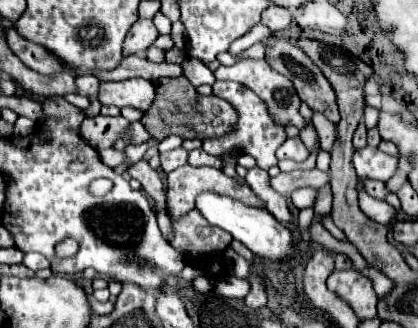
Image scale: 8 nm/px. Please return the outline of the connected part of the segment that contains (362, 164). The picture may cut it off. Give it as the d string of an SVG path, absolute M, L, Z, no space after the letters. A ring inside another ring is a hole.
M365 146L361 150L355 150L353 166L361 178L387 182L397 172L397 158L383 154L379 148Z

